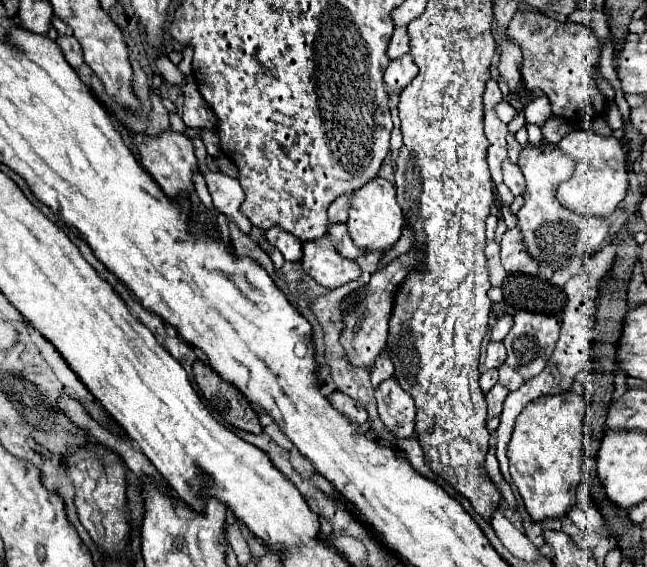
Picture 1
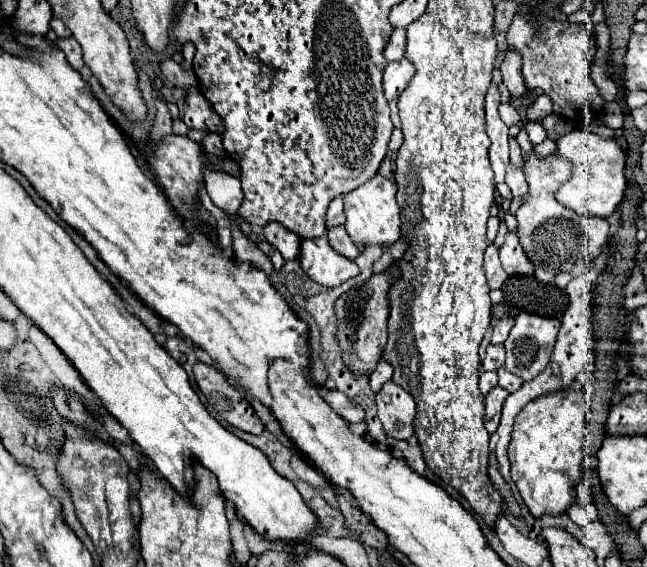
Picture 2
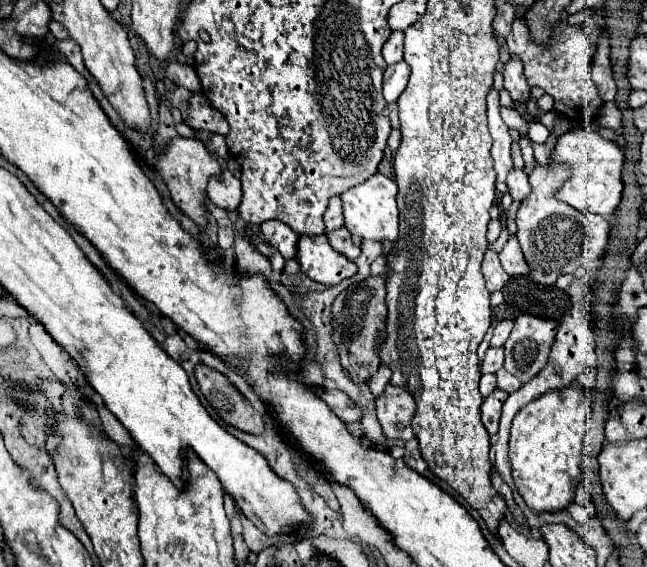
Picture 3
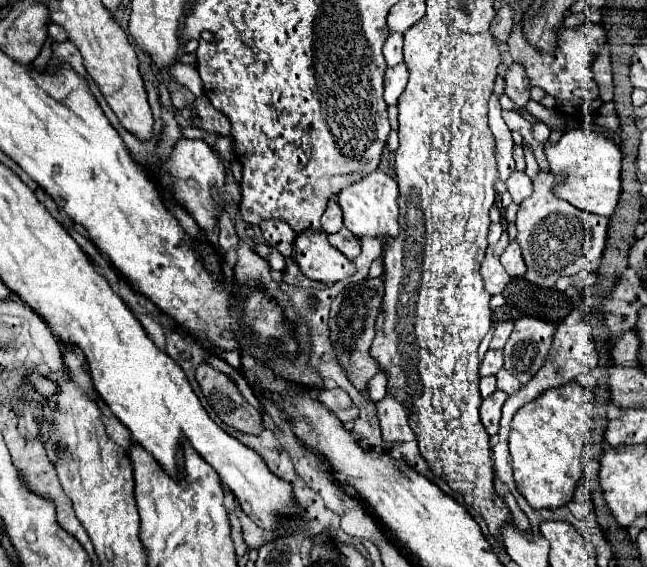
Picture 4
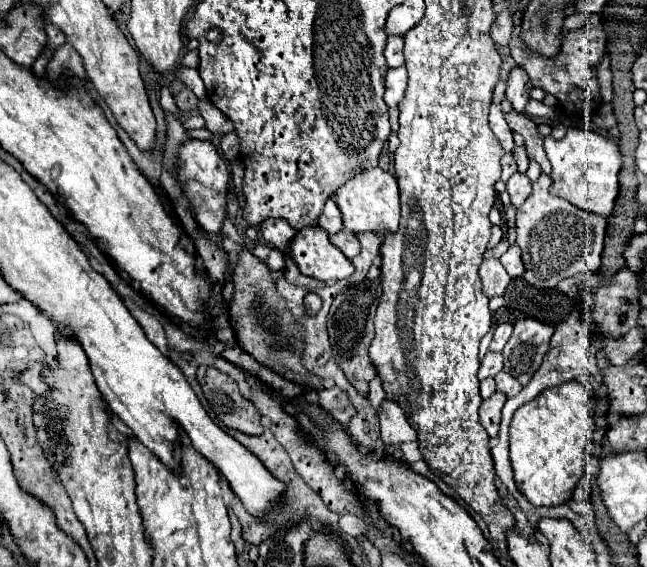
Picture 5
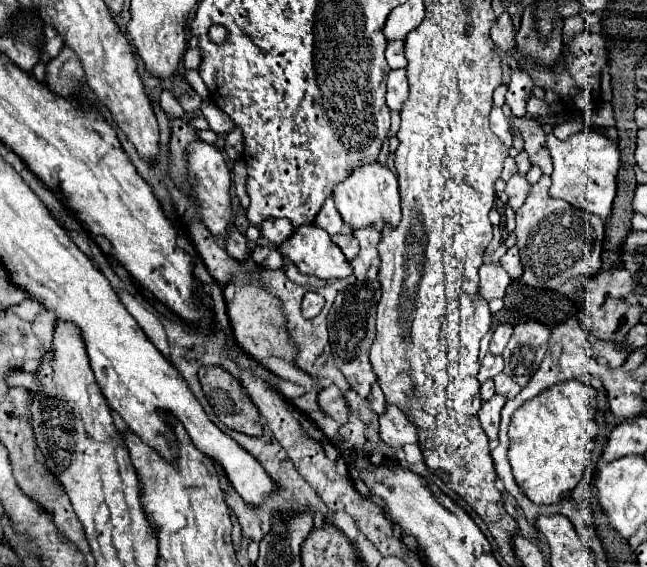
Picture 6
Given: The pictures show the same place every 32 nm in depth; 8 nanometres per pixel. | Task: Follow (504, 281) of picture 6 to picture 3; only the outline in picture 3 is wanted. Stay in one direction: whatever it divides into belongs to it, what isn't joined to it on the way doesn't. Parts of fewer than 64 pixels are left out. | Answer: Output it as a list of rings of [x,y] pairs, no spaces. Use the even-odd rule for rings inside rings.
[[[486,250],[484,254],[484,262],[482,262],[482,272],[484,272],[484,278],[486,278],[486,288],[490,292],[496,292],[496,290],[502,290],[502,286],[508,282],[508,274],[504,272],[504,268],[500,266],[500,260],[498,260],[498,254],[494,250]]]

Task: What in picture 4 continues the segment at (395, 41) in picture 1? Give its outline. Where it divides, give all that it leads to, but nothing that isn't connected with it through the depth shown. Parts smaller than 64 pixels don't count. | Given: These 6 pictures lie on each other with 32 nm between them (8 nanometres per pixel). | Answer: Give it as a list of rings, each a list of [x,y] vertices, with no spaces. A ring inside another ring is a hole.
[[[394,32],[388,36],[384,44],[384,58],[388,66],[396,66],[402,62],[402,34],[400,32]]]

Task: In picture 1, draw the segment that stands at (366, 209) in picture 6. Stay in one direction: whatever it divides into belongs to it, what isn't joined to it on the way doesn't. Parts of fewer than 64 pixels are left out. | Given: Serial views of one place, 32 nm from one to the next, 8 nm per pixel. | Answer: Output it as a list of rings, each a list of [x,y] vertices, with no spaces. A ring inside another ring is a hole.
[[[374,178],[368,184],[364,184],[362,188],[358,188],[356,196],[352,196],[350,216],[348,216],[346,224],[348,224],[354,244],[358,248],[378,250],[378,252],[390,250],[398,242],[402,226],[404,226],[402,208],[396,202],[396,188],[384,178]]]

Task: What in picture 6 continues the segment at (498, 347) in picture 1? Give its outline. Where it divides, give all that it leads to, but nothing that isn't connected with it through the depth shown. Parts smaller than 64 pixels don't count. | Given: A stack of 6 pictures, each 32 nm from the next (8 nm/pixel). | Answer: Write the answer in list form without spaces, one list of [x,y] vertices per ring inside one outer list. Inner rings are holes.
[[[486,354],[482,364],[480,364],[480,372],[478,372],[478,382],[484,382],[488,378],[494,378],[496,374],[500,374],[504,368],[502,364],[502,356],[494,356],[494,354]]]

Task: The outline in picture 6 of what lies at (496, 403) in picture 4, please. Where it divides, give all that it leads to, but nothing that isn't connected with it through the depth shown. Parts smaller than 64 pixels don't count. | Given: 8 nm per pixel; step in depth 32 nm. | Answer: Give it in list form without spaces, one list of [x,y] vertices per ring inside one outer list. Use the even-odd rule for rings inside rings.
[[[494,394],[488,402],[482,402],[482,408],[478,412],[480,424],[484,428],[484,432],[488,434],[490,440],[496,440],[498,436],[498,424],[500,424],[500,410],[504,406],[506,398],[500,394]]]

